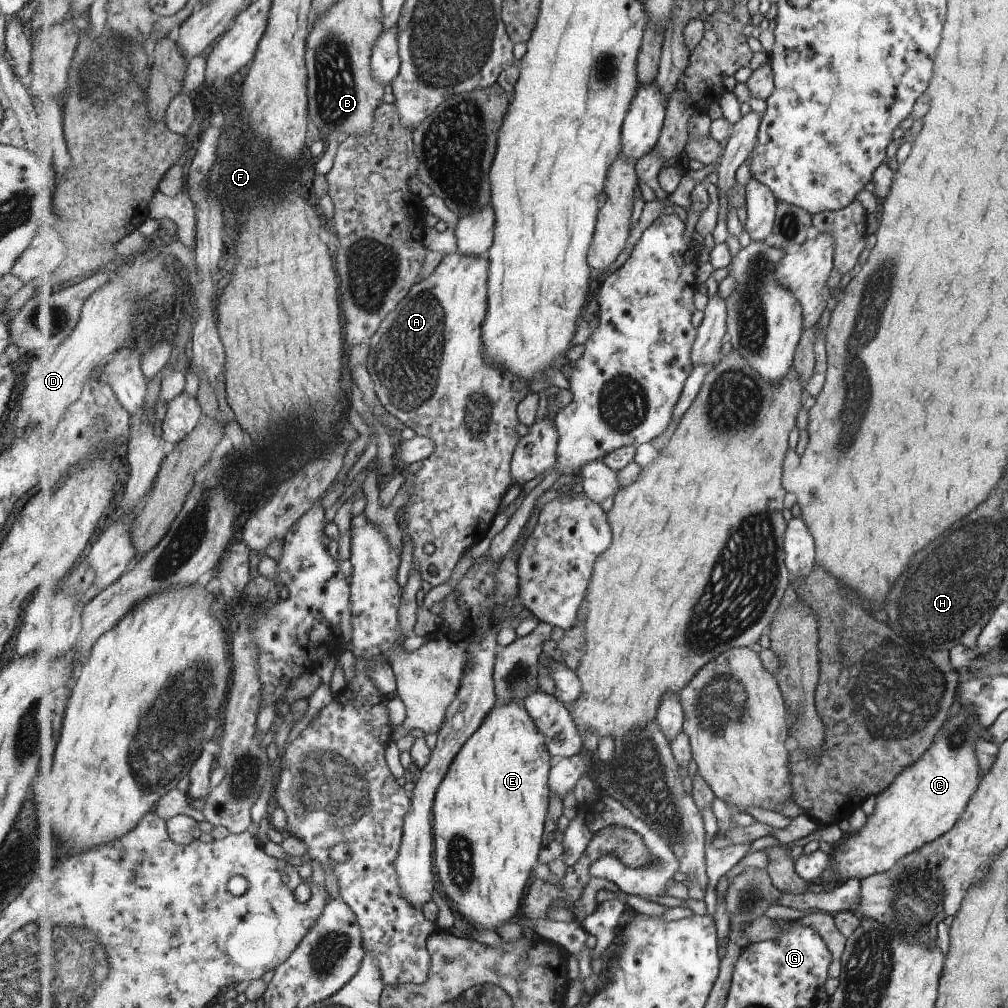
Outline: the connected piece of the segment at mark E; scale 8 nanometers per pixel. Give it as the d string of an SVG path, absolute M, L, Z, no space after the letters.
M517 702L495 706L494 710L487 716L484 724L475 732L475 735L463 746L462 752L455 758L450 767L446 780L441 784L434 803L434 840L435 840L435 867L439 881L443 885L445 897L449 898L454 905L455 911L460 914L462 920L467 921L475 931L496 931L502 925L511 922L519 910L522 910L524 898L533 882L535 866L540 860L544 831L549 814L549 787L552 753L548 750L547 740L537 729L536 722L529 715L525 706Z

